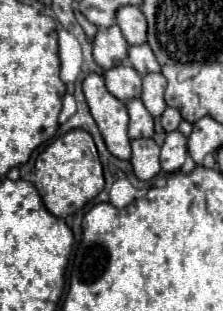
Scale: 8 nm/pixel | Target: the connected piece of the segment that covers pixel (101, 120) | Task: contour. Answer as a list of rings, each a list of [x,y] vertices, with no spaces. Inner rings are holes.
[[[88,75],[82,83],[88,107],[94,121],[106,141],[106,147],[118,159],[130,159],[130,139],[128,139],[128,109],[122,101],[114,99],[104,85],[102,75]]]

